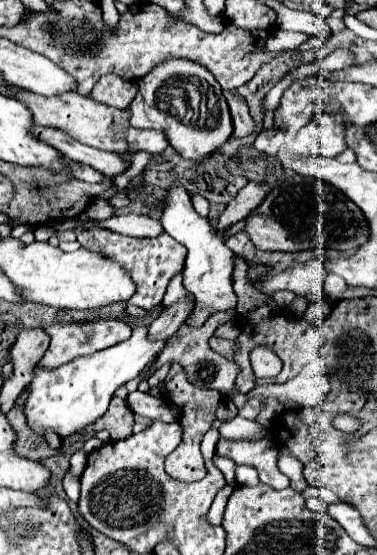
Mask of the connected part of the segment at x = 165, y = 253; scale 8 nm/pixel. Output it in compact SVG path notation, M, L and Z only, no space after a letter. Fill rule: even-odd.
M93 228L93 230L79 232L77 242L85 250L101 252L101 254L105 254L105 258L125 266L125 270L129 272L129 276L135 282L135 294L133 294L133 298L127 300L127 304L139 306L143 310L159 308L163 302L167 284L171 282L171 278L175 274L179 274L183 270L185 246L181 246L175 238L169 238L169 234L161 234L157 238L131 238L131 236L123 236L123 234L113 234L111 230Z

